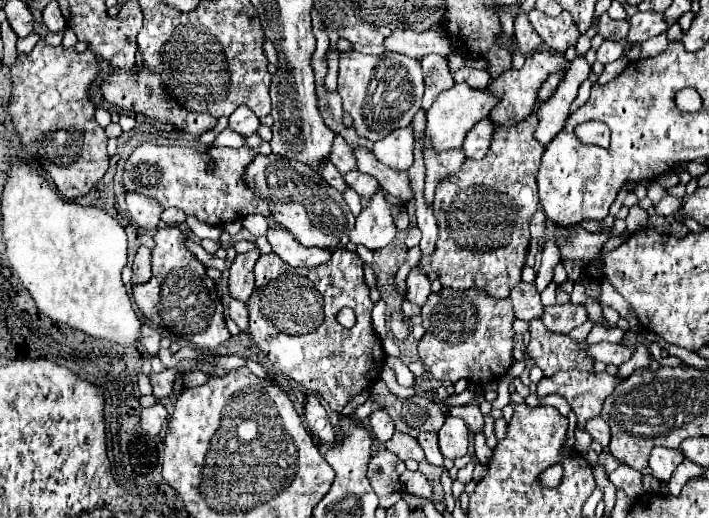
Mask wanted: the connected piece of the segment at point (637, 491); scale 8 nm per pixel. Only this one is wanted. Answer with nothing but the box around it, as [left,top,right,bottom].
[610,465,642,501]

